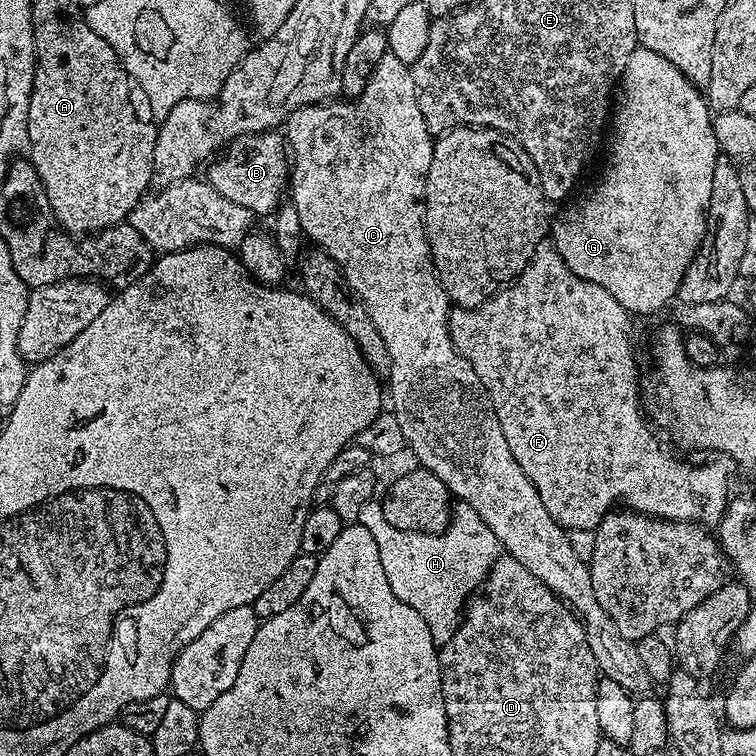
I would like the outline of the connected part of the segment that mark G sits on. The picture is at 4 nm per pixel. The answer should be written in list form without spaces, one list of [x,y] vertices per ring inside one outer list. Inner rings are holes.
[[[637,46],[635,50],[630,54],[630,62],[626,62],[626,70],[620,76],[620,83],[618,85],[618,95],[614,100],[614,111],[610,116],[610,135],[607,137],[608,140],[608,161],[604,164],[604,173],[600,176],[600,181],[597,182],[596,185],[592,188],[592,193],[589,194],[585,200],[580,200],[577,204],[569,203],[567,206],[569,208],[564,208],[560,213],[555,213],[554,219],[550,224],[550,242],[556,249],[558,250],[558,254],[562,258],[562,262],[569,268],[570,270],[574,270],[574,274],[578,274],[578,278],[582,278],[586,282],[594,282],[594,286],[602,286],[602,290],[606,290],[606,294],[611,294],[611,296],[617,300],[621,306],[624,307],[629,314],[635,314],[637,317],[640,316],[648,316],[651,312],[656,312],[659,308],[664,308],[667,306],[671,300],[675,301],[677,299],[678,293],[680,291],[680,283],[682,282],[682,278],[686,274],[686,270],[690,266],[690,262],[694,258],[694,254],[700,248],[700,243],[702,242],[702,238],[704,237],[704,231],[706,230],[706,226],[708,225],[708,207],[710,206],[710,190],[714,186],[714,162],[719,158],[722,154],[722,149],[720,147],[720,143],[716,141],[716,135],[714,134],[714,130],[712,129],[712,121],[714,119],[713,113],[710,111],[708,106],[708,101],[706,99],[705,93],[701,91],[701,89],[697,88],[695,84],[692,84],[688,81],[686,76],[682,74],[682,70],[678,70],[678,66],[674,66],[671,62],[666,62],[666,58],[662,58],[662,54],[658,54],[654,50],[646,50],[645,48],[641,48]]]

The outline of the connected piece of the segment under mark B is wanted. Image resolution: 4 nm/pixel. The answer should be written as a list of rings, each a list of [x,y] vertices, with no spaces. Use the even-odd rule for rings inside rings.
[[[279,131],[255,132],[236,136],[207,165],[206,179],[230,202],[246,206],[257,217],[272,214],[286,196],[290,184],[290,156],[286,151],[286,140]]]

